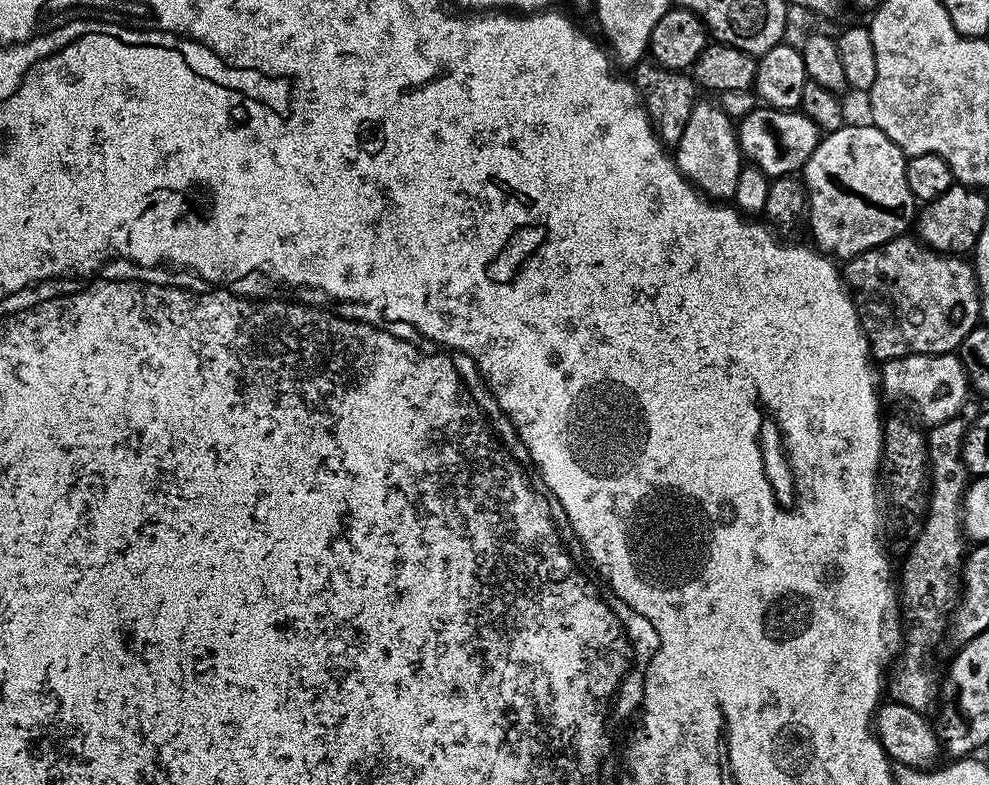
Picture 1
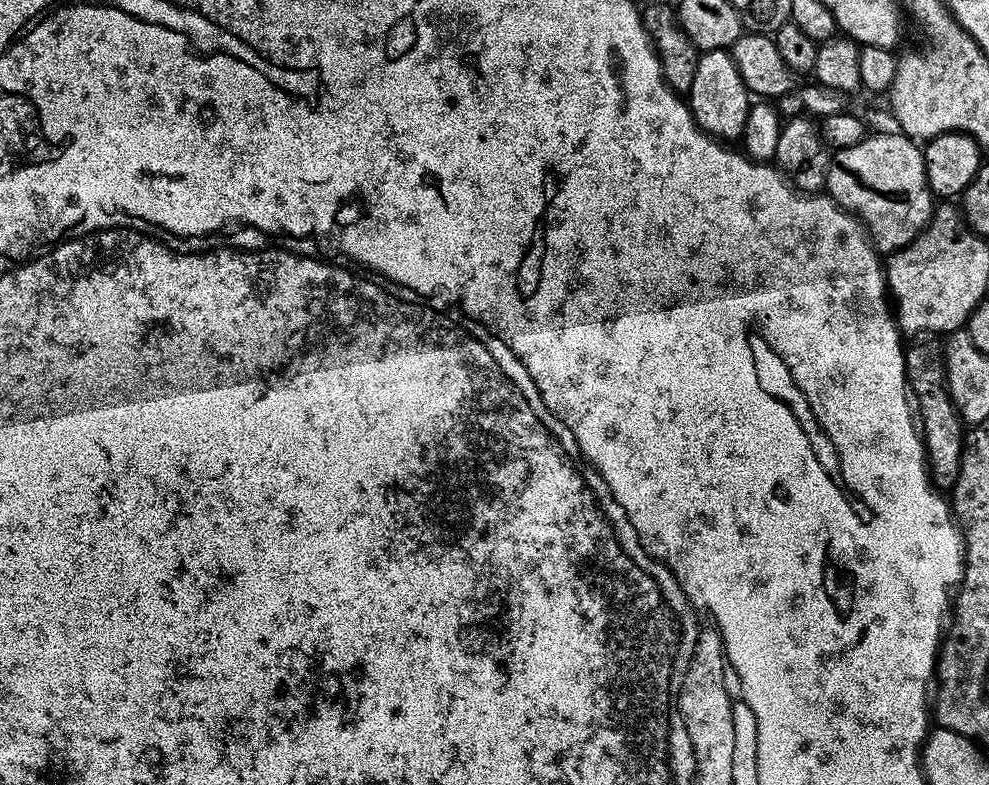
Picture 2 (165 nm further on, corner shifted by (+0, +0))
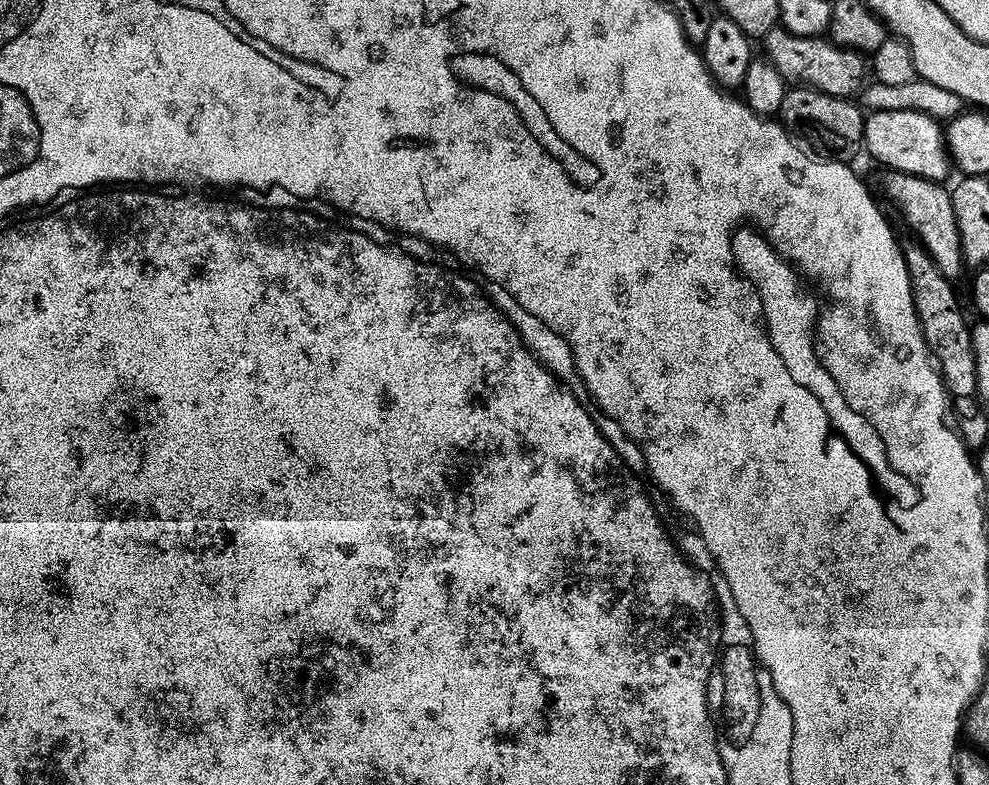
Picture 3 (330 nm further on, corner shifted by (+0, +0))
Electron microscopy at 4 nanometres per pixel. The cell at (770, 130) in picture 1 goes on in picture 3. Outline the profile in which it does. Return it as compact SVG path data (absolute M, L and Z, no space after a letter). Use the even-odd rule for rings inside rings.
M878 110L877 112L868 112L864 118L863 151L865 153L869 152L878 163L885 164L885 169L894 172L905 172L923 180L947 181L950 157L946 143L946 132L942 127L941 121L934 119L933 116L927 116L914 110Z

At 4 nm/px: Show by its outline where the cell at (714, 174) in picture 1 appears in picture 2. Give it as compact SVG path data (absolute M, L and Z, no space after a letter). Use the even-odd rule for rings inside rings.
M729 49L701 52L694 82L690 82L690 90L686 93L686 103L696 119L696 125L709 136L721 142L736 142L741 139L754 100L746 82L742 82L742 74L738 74L738 66L734 66L734 58Z

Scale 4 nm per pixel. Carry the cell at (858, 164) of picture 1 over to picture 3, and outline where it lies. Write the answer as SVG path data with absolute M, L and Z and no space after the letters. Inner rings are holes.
M889 171L884 180L884 192L890 203L896 207L898 215L904 219L911 235L923 244L924 249L934 258L938 270L947 280L959 281L960 271L966 268L964 251L958 234L958 222L954 218L952 194L943 183L934 180L923 180L905 172Z

